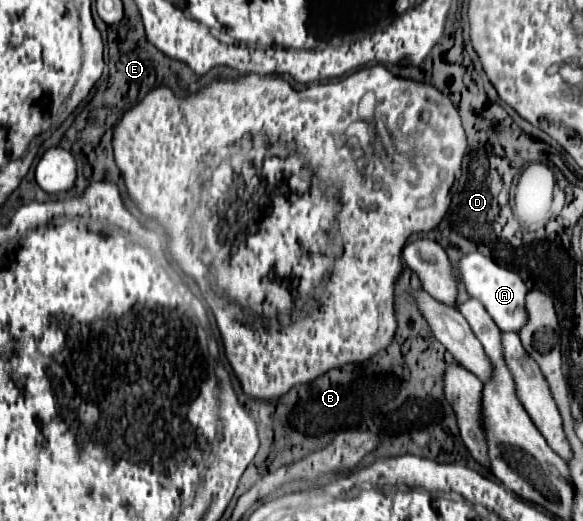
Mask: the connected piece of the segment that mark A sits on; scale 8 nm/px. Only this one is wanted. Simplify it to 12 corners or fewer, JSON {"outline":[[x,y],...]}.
{"outline":[[480,252],[460,276],[502,332],[528,322],[522,278]]}

